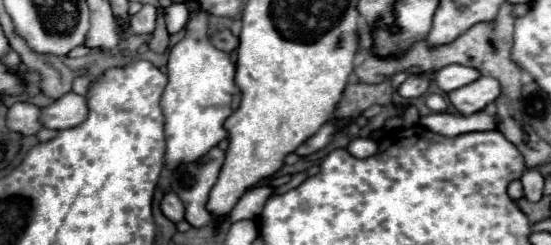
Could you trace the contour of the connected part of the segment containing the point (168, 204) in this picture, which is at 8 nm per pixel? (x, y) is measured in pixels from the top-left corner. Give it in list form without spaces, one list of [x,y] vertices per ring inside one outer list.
[[[167,193],[161,201],[161,211],[171,219],[171,221],[181,221],[185,217],[185,207],[183,201],[177,197],[177,193]]]

